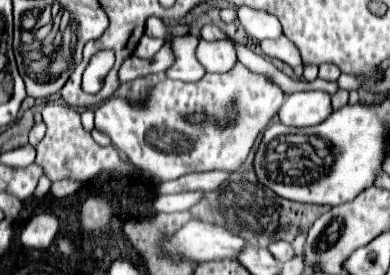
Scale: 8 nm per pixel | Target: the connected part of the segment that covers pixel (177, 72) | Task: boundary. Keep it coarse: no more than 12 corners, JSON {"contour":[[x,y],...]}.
{"contour":[[186,33],[170,41],[174,63],[168,79],[200,81],[198,39]]}

